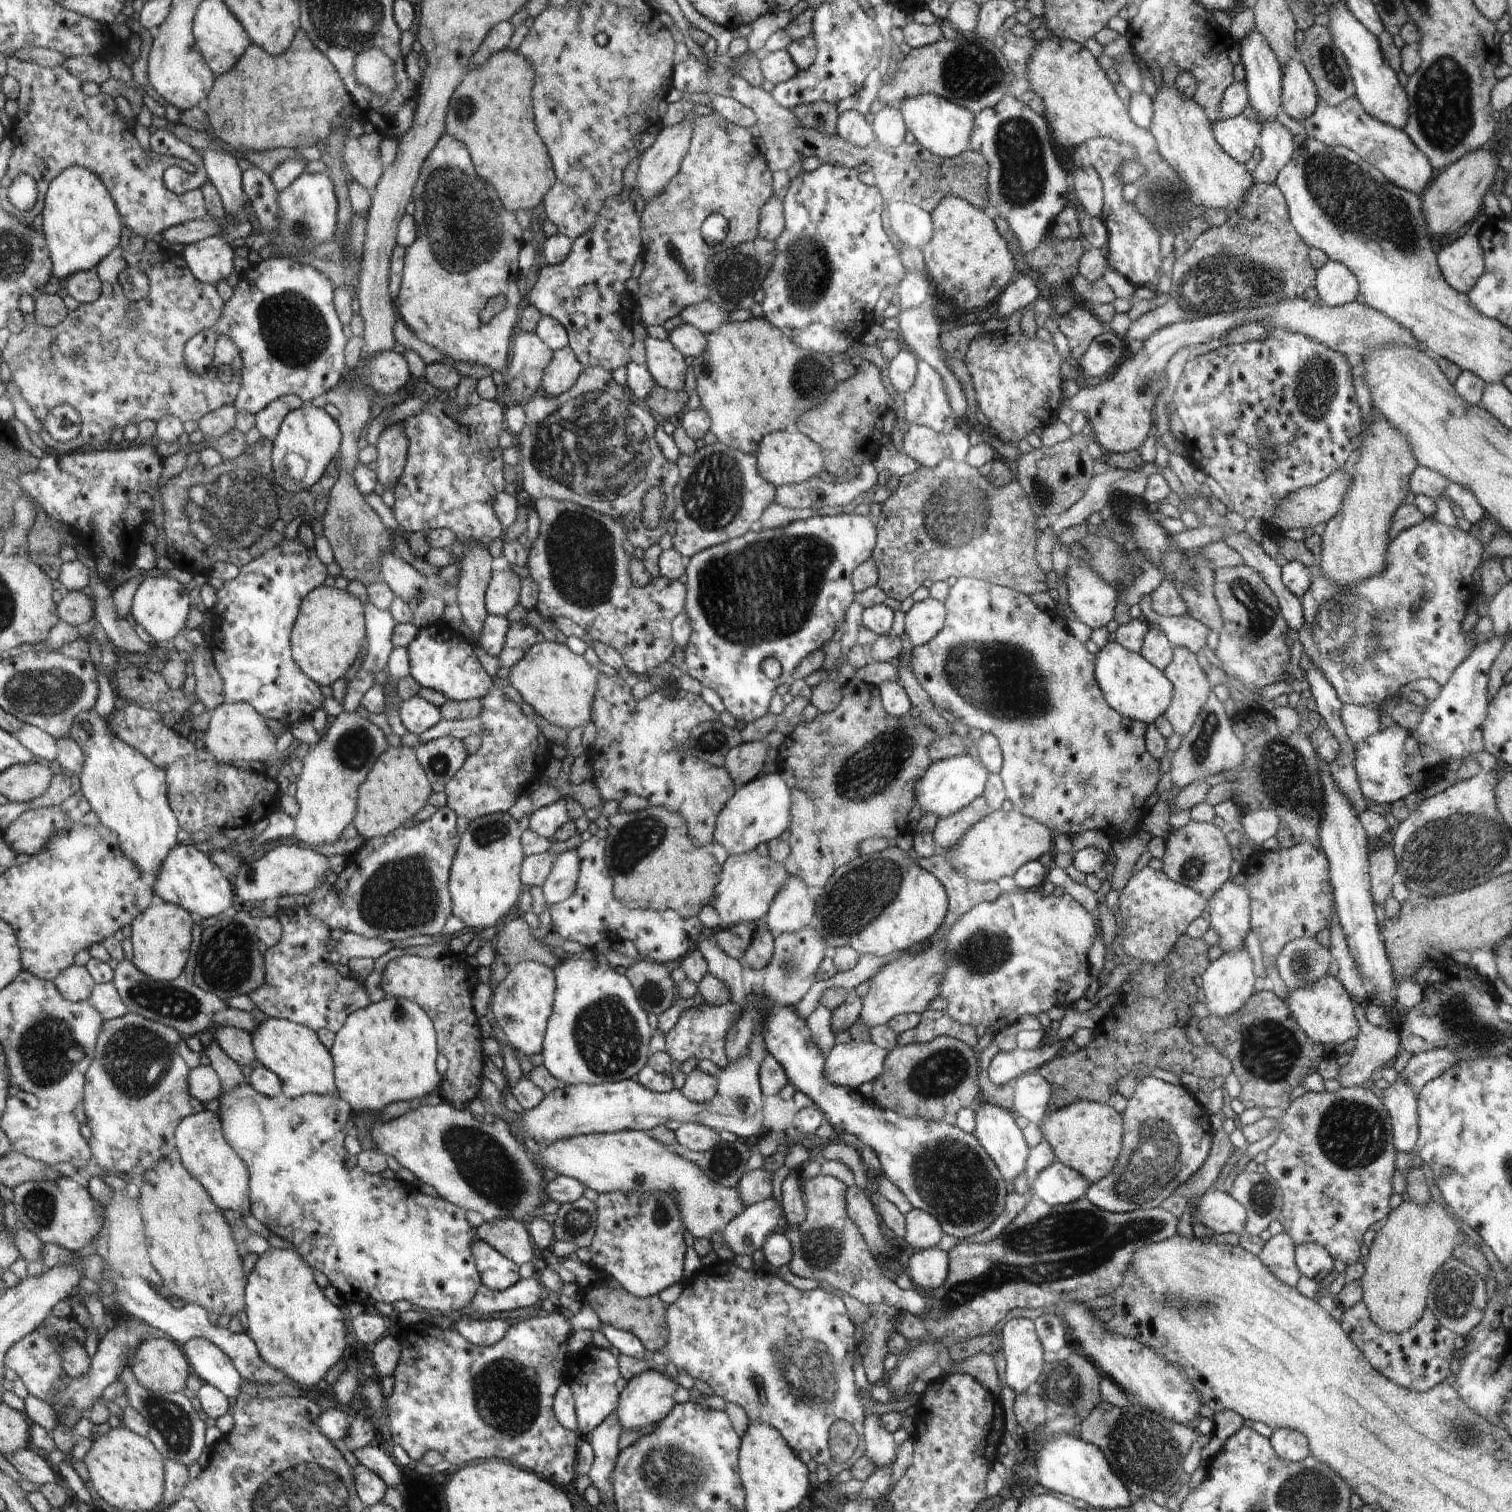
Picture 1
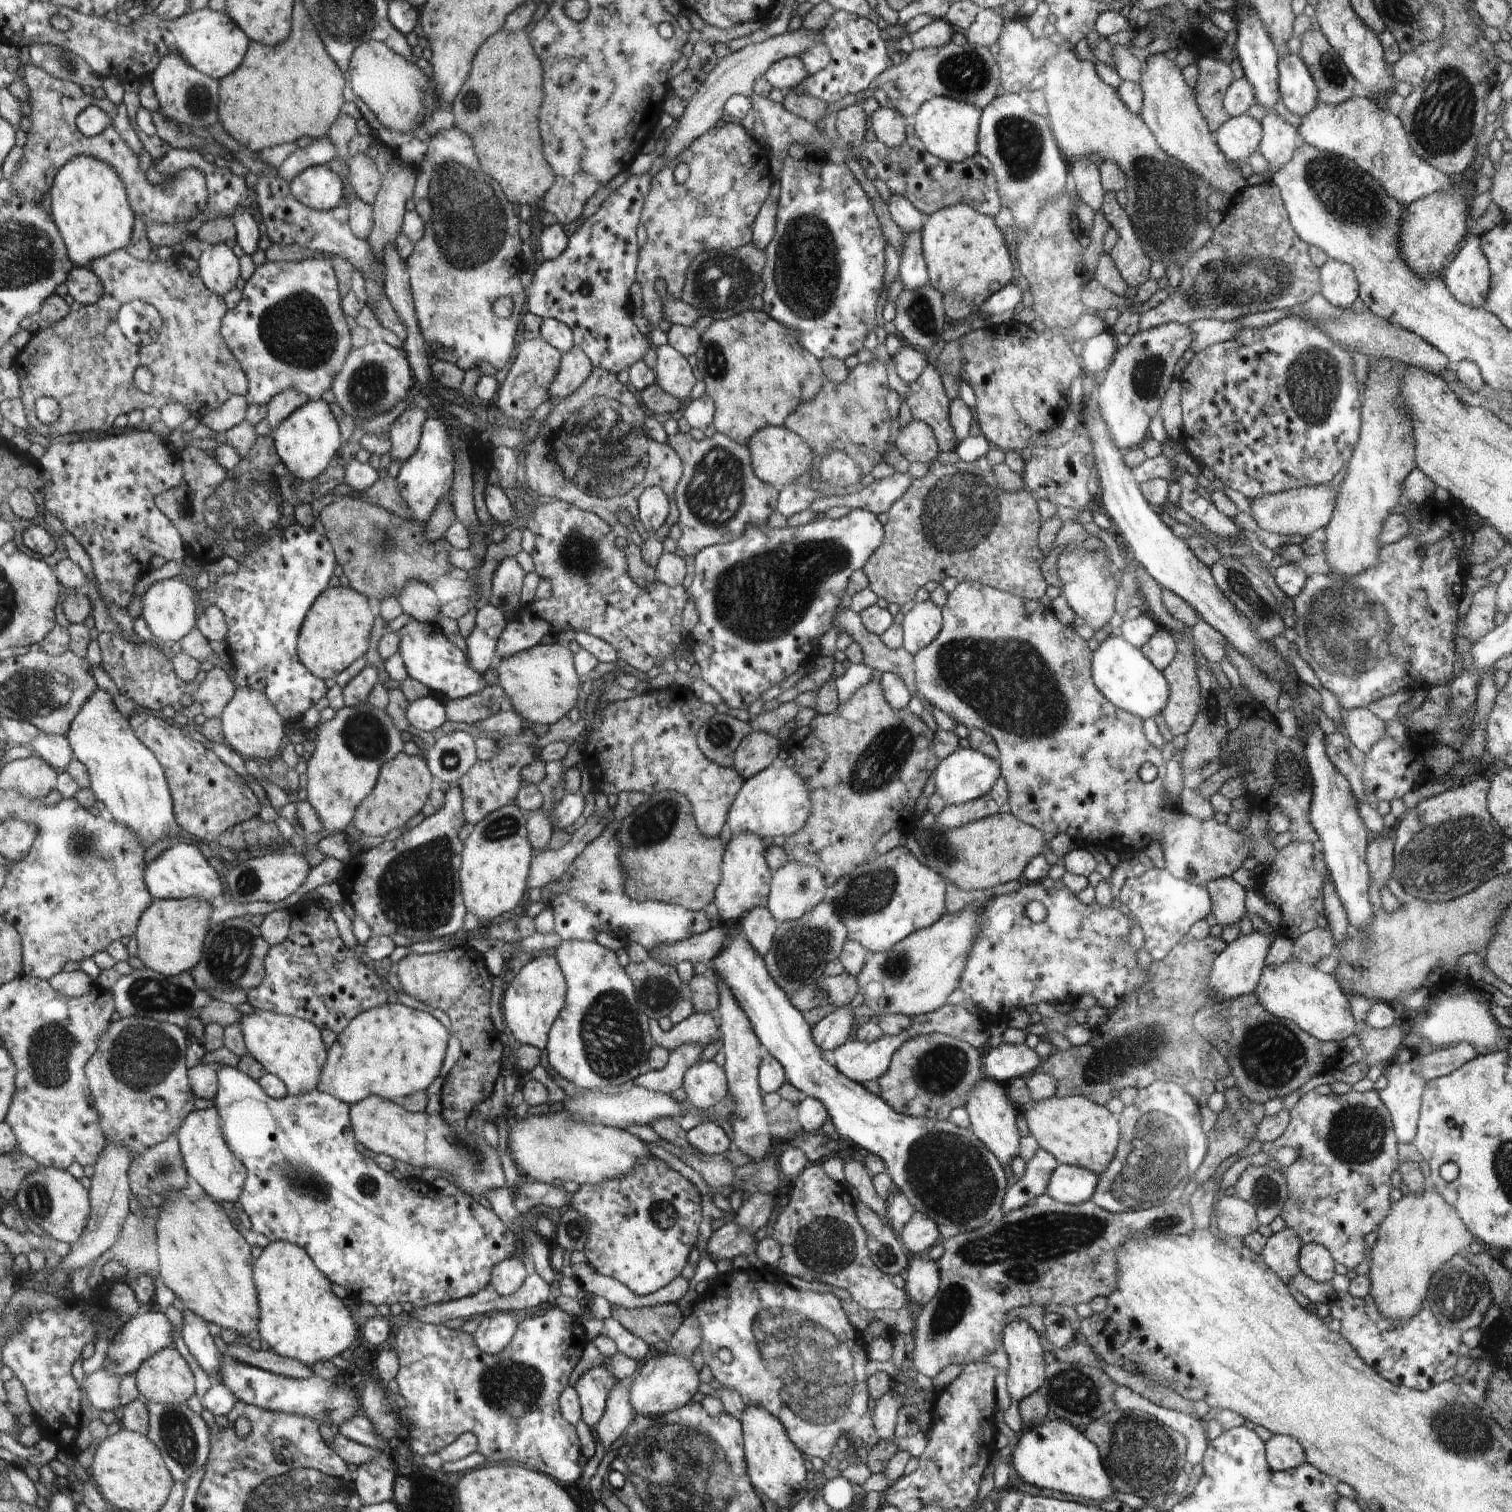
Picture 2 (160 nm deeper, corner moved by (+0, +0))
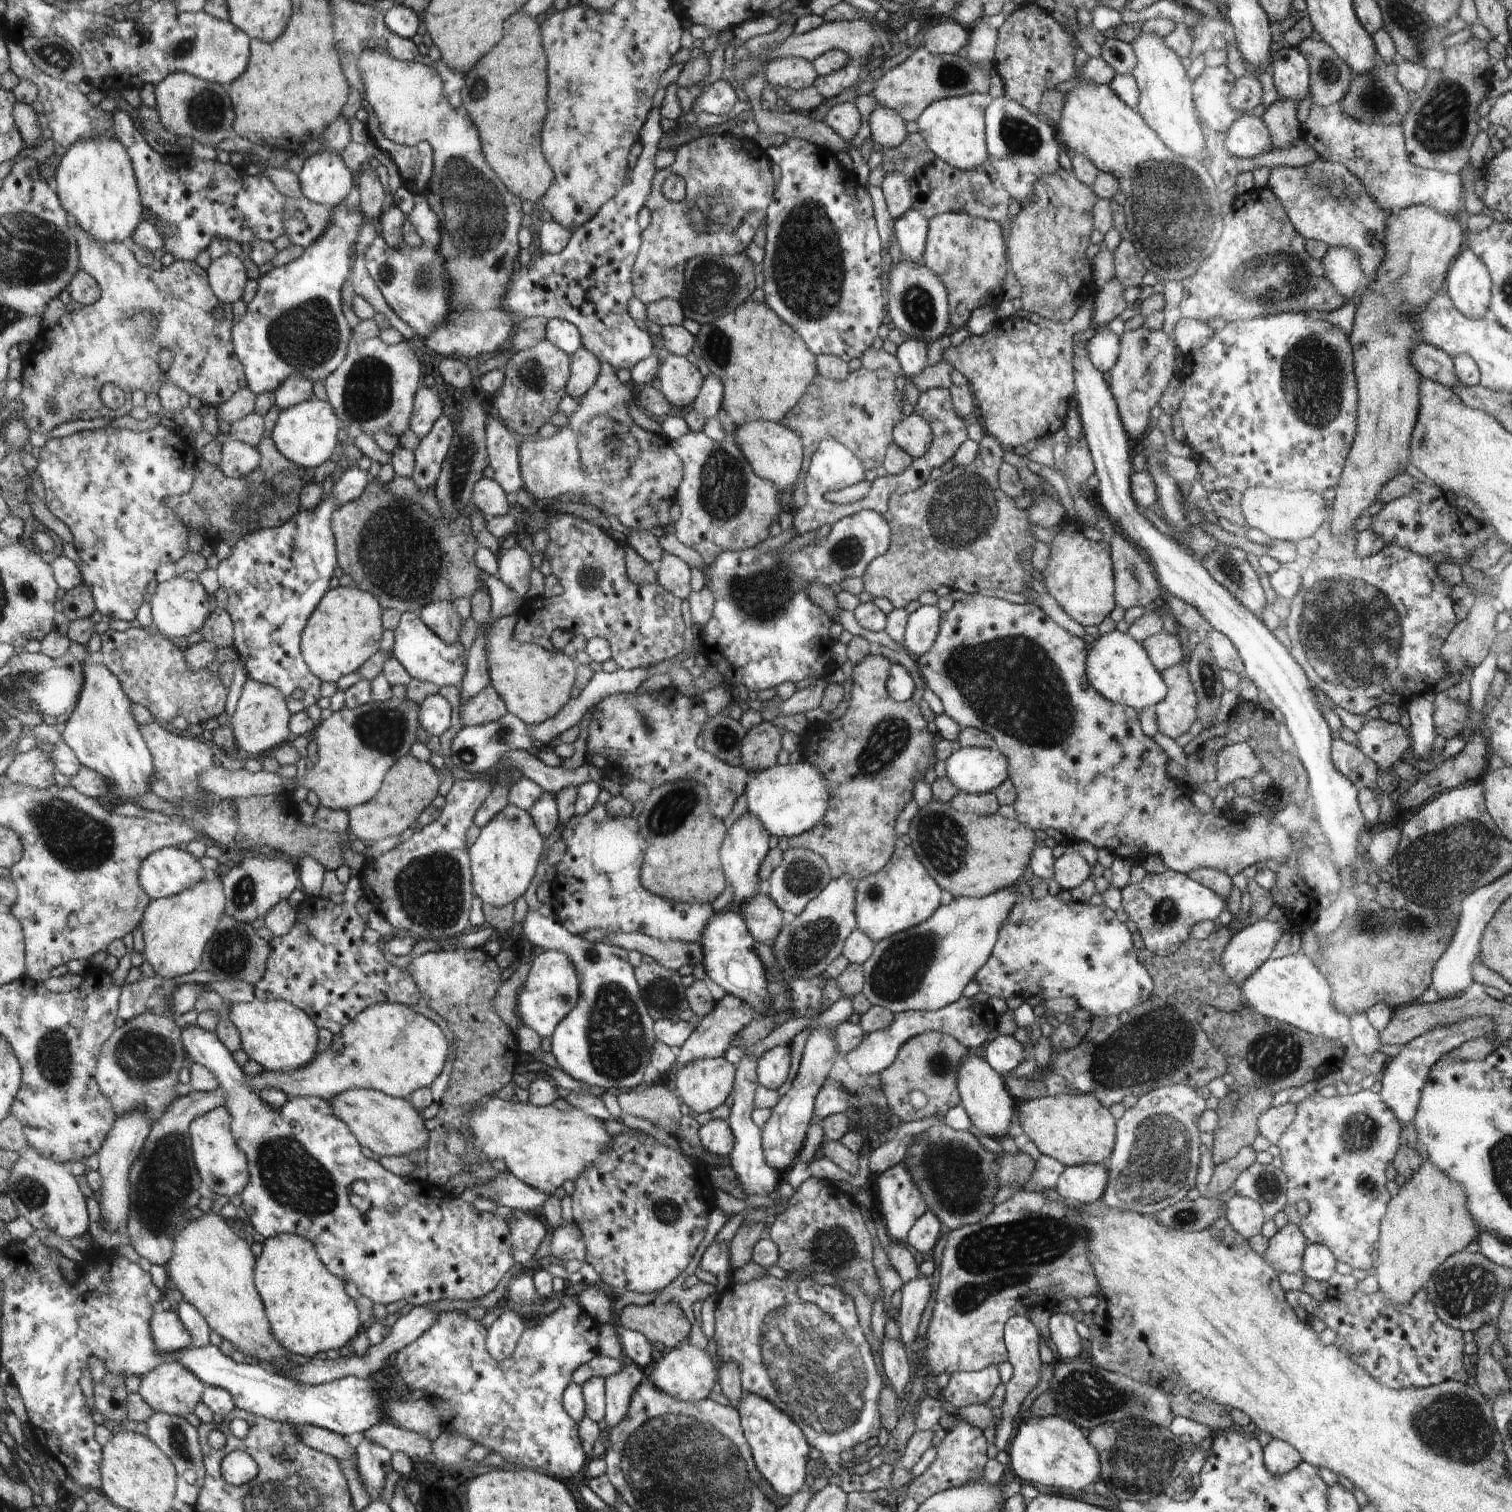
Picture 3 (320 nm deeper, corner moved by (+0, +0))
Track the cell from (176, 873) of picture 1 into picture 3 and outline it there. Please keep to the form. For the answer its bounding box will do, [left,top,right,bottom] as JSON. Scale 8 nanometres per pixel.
[140,847,202,901]

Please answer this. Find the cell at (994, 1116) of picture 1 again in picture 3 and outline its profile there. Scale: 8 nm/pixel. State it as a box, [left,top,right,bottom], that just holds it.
[958,1052,1012,1137]

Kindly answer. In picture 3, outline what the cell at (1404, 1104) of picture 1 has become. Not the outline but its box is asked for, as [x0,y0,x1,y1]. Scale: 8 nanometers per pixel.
[1379,1017,1499,1126]

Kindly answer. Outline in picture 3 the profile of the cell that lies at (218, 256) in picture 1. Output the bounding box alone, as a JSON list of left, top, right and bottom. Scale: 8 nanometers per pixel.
[206,255,248,305]

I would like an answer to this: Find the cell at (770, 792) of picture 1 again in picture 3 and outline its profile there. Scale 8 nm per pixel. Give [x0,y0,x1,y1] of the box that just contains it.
[747,758,830,838]

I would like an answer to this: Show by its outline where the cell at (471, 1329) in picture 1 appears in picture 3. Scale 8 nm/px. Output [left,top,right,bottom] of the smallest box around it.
[486,1312,524,1362]

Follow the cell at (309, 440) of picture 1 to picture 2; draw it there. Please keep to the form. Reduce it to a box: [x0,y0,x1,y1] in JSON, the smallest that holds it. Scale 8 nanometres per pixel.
[272,399,340,481]

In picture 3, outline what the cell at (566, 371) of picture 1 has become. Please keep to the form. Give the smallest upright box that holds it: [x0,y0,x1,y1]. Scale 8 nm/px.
[567,346,602,400]

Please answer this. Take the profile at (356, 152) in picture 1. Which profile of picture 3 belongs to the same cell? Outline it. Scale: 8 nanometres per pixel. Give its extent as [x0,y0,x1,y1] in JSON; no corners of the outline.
[356,171,384,223]

